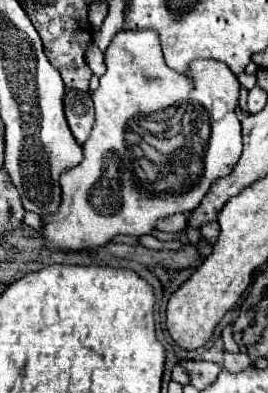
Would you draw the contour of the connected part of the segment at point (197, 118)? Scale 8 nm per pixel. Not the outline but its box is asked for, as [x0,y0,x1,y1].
[41,30,241,250]

